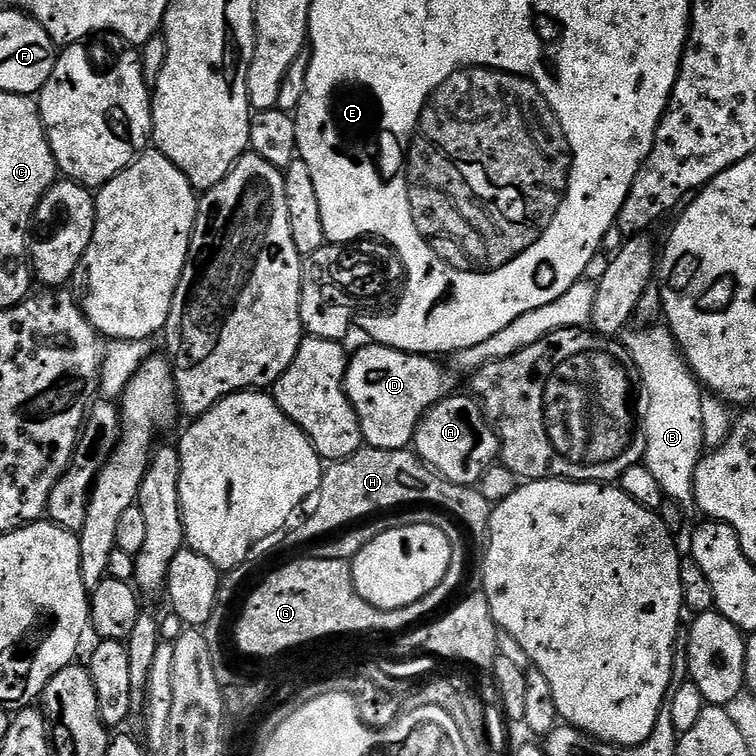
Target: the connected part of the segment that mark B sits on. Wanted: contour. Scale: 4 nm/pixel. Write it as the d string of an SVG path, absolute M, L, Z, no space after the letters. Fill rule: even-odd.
M667 327L644 328L641 332L628 330L623 333L622 343L632 356L636 367L639 387L644 392L644 412L642 408L642 431L644 433L643 463L654 474L658 486L662 486L665 497L684 508L695 505L694 470L706 449L702 438L702 385L684 361L684 355L676 347L676 340Z

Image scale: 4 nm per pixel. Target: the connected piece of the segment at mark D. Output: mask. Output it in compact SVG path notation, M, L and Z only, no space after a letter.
M375 342L351 353L344 388L358 414L367 447L398 450L407 449L413 443L416 427L424 413L444 399L449 391L445 369L440 369L432 360L435 359L428 354L399 352Z

